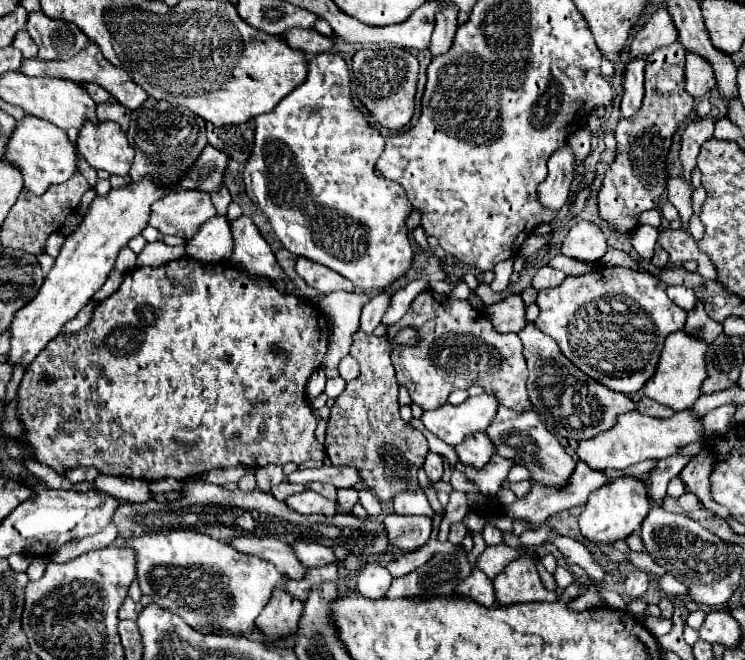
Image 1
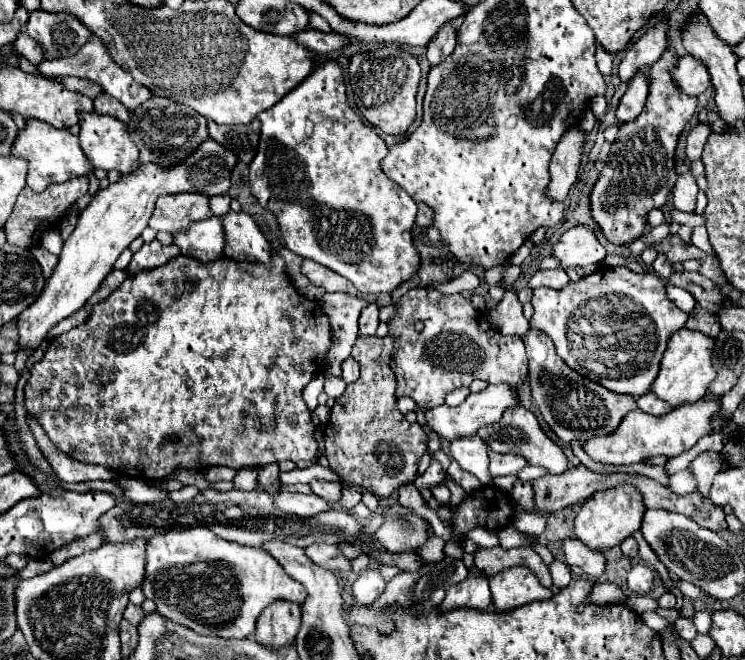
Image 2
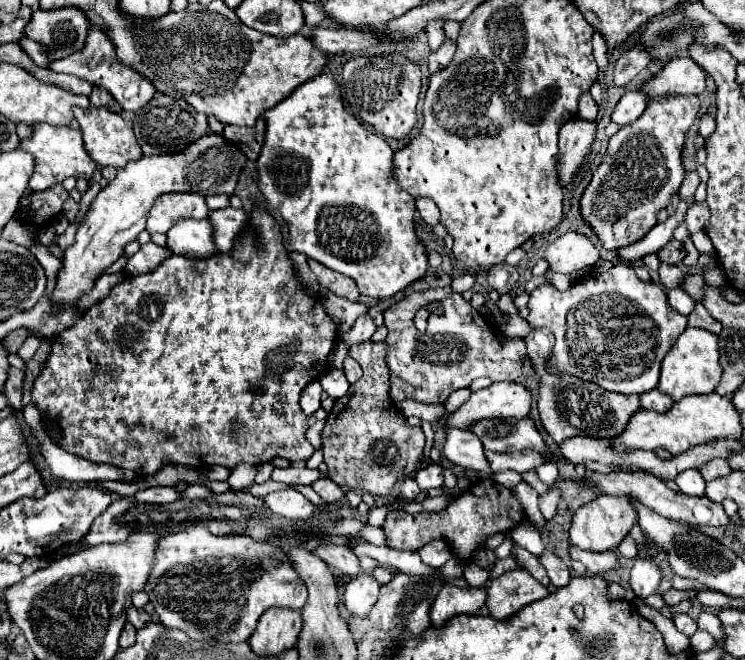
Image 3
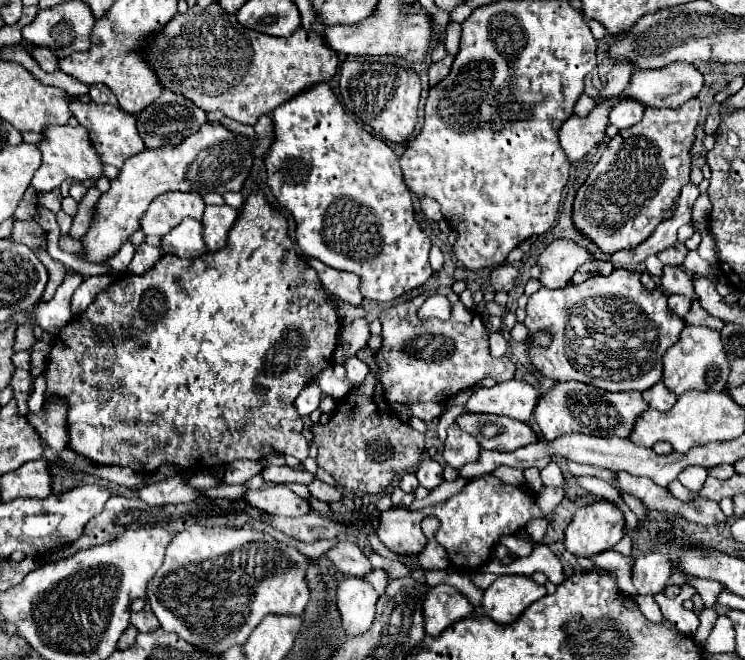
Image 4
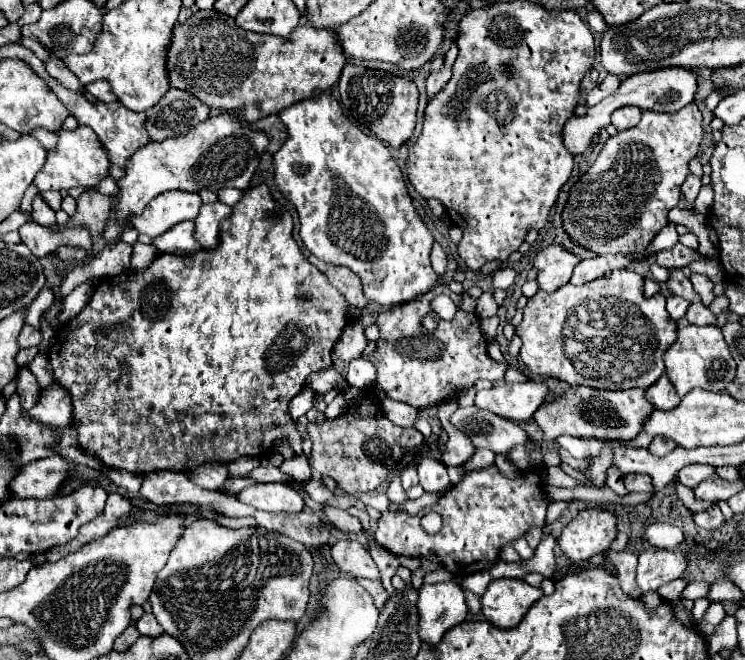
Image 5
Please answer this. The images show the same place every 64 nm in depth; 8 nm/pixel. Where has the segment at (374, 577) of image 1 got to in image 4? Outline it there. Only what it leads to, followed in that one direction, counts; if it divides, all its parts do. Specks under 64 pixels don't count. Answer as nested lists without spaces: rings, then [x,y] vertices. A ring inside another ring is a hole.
[[[348,578],[338,584],[338,600],[336,606],[342,616],[342,632],[336,640],[342,640],[348,634],[362,634],[372,626],[376,612],[378,592],[364,578]]]

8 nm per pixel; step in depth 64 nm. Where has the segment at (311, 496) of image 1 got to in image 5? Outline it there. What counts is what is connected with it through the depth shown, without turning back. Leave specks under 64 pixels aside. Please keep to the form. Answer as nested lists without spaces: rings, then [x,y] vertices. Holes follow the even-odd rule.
[[[256,484],[248,486],[240,492],[240,500],[256,510],[264,512],[288,512],[298,514],[304,510],[304,500],[296,492],[296,488],[288,484]]]

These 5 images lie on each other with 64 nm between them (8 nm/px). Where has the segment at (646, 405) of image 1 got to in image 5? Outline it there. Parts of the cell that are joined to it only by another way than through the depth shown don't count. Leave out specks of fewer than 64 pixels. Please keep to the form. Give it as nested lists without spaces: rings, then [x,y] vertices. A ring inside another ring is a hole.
[[[660,376],[660,380],[646,390],[646,400],[658,410],[670,410],[680,402],[680,396],[672,388],[668,376]]]

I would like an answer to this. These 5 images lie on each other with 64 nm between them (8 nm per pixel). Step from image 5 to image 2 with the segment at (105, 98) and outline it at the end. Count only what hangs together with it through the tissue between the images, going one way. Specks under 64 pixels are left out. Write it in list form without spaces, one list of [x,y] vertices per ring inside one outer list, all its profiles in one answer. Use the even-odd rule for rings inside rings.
[[[100,94],[96,100],[94,100],[94,110],[98,112],[98,114],[106,114],[106,116],[114,116],[114,118],[118,118],[120,122],[124,122],[124,124],[128,124],[130,122],[130,112],[116,100],[116,98],[112,98],[112,96],[108,96],[108,94]]]

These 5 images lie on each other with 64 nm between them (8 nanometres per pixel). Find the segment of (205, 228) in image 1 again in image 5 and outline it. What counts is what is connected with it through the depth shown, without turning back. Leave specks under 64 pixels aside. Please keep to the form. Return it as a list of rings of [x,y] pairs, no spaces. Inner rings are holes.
[[[184,220],[180,224],[172,226],[162,236],[154,238],[154,246],[160,252],[178,254],[178,256],[194,256],[198,250],[202,250],[198,240],[194,238],[194,222],[192,220]]]

